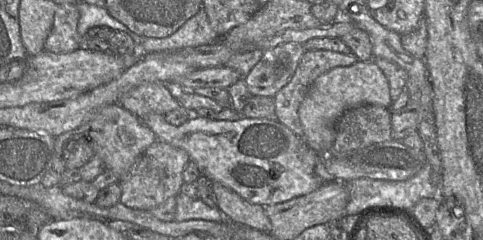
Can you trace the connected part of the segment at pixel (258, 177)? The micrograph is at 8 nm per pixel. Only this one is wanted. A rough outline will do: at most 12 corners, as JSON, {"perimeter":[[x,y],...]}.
{"perimeter":[[139,118],[203,176],[264,207],[325,183],[278,120]]}

